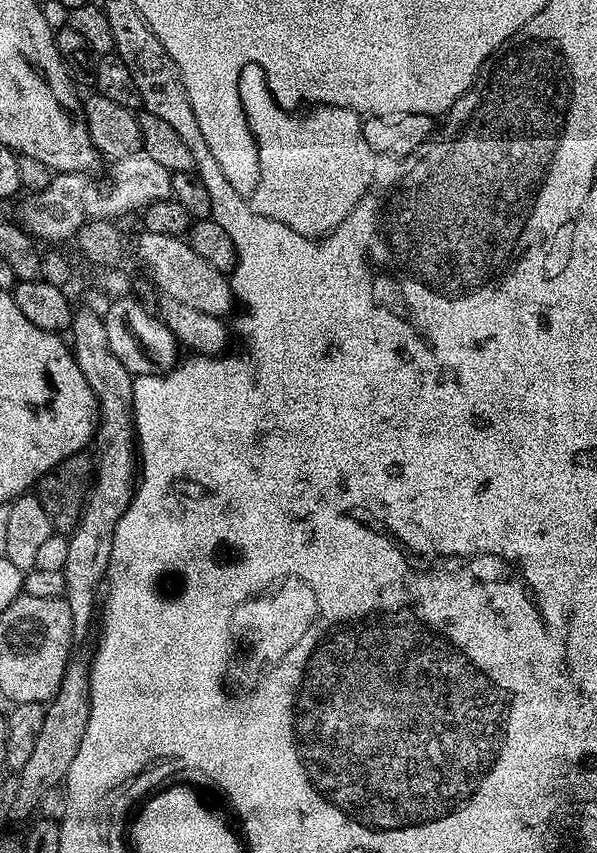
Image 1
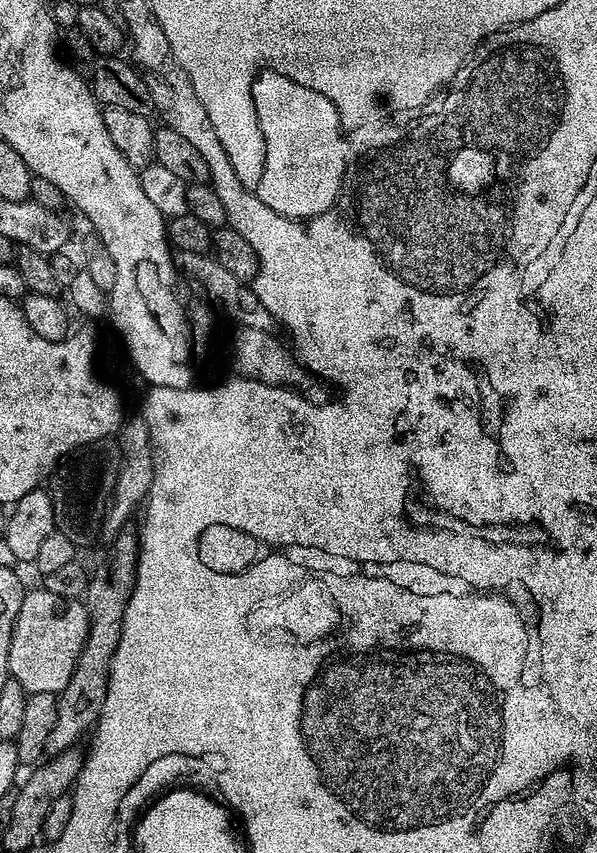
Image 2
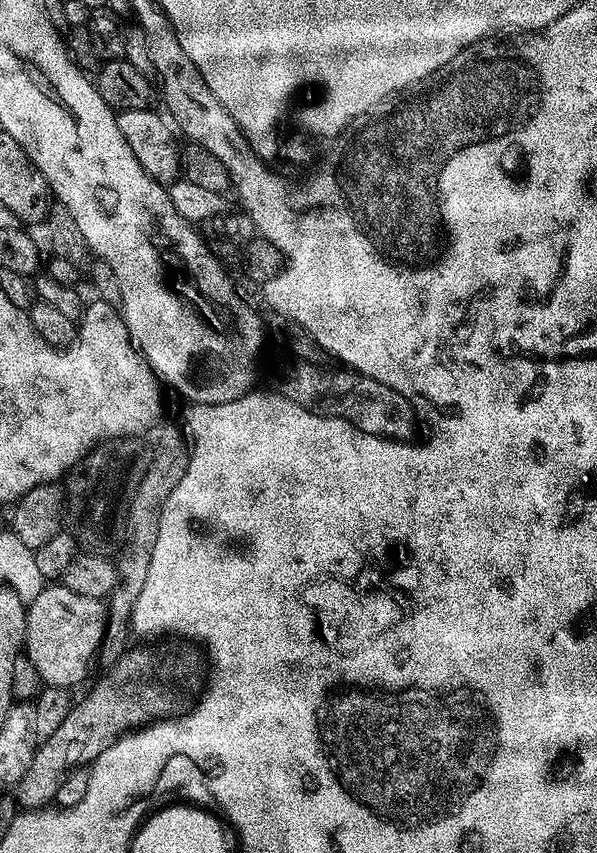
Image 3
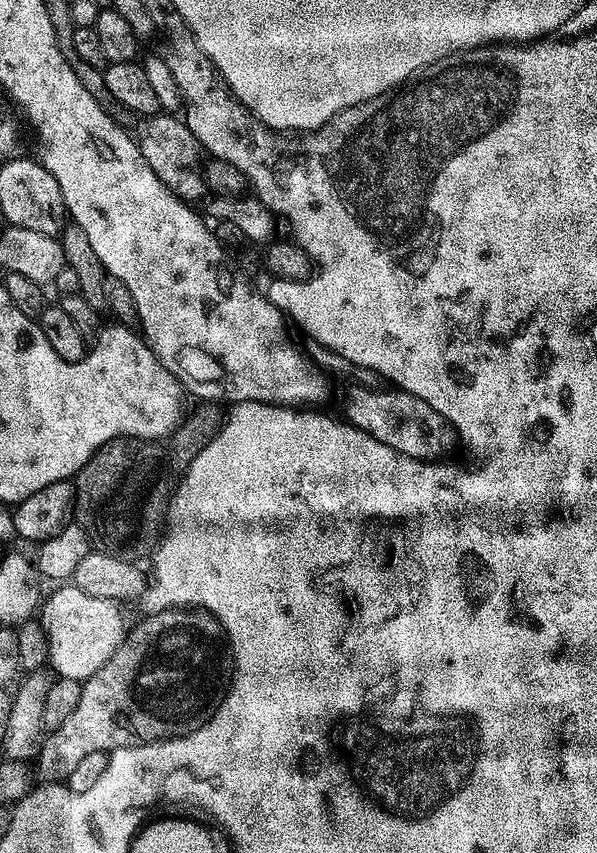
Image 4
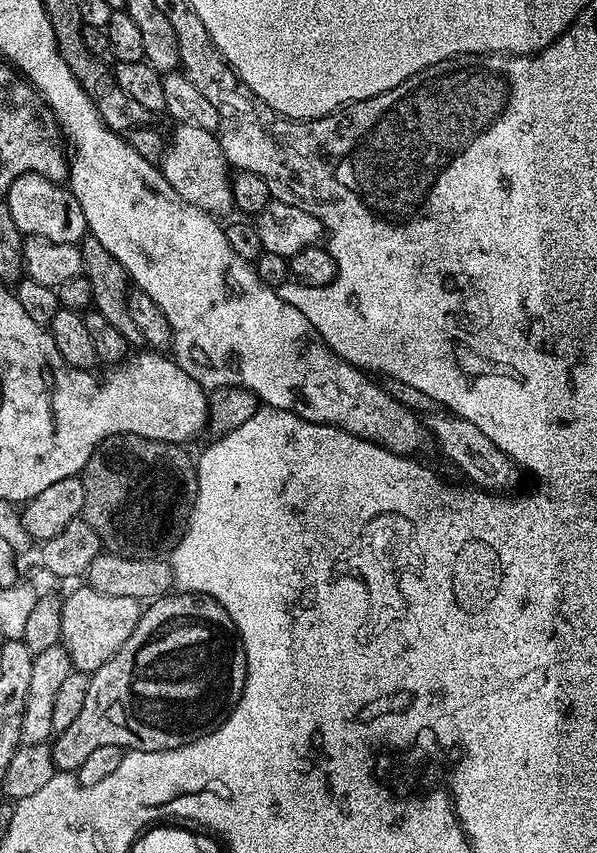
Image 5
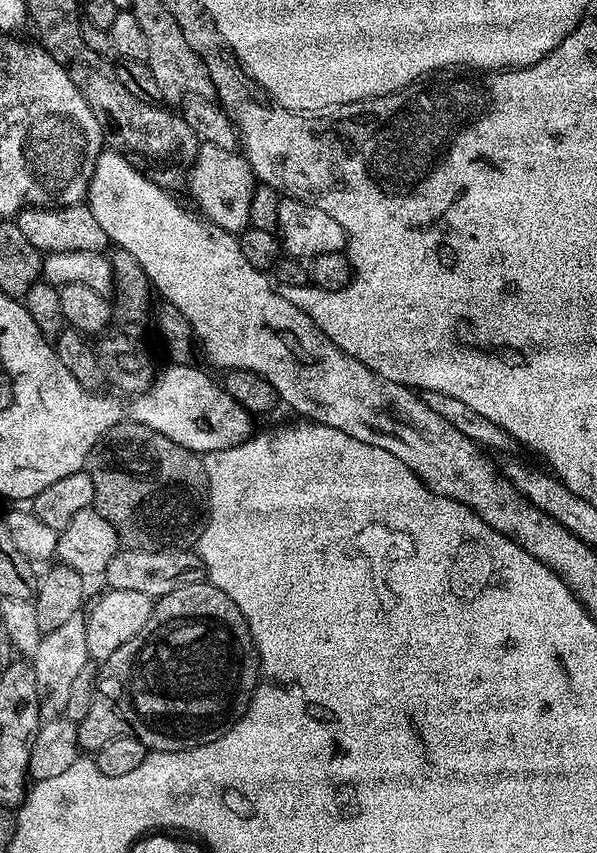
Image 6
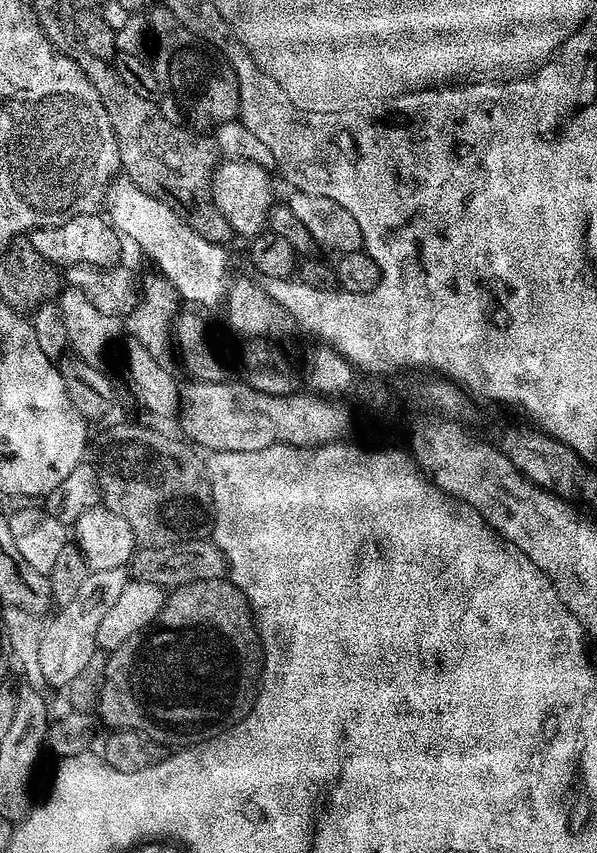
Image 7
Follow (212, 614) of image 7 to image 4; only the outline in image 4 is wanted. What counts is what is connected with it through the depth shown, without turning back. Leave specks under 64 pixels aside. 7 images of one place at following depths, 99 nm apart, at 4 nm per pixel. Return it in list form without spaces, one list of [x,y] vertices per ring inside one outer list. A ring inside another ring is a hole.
[[[165,610],[159,613],[148,614],[143,617],[145,620],[137,626],[136,629],[129,631],[125,635],[124,641],[118,646],[118,650],[114,650],[114,654],[107,660],[90,679],[83,681],[80,697],[78,698],[78,706],[66,718],[66,722],[62,722],[62,726],[51,729],[43,737],[40,745],[40,753],[36,755],[34,767],[36,772],[44,780],[60,780],[67,781],[71,771],[77,768],[78,762],[89,756],[91,753],[102,751],[111,754],[117,748],[128,748],[132,744],[151,744],[153,740],[167,740],[174,737],[177,731],[193,728],[193,725],[200,723],[204,719],[203,715],[196,715],[196,712],[204,712],[204,708],[208,708],[208,704],[217,709],[220,707],[220,699],[223,695],[220,692],[220,684],[224,684],[224,650],[228,646],[223,628],[220,627],[218,621],[212,619],[211,615],[201,614],[196,610]]]

